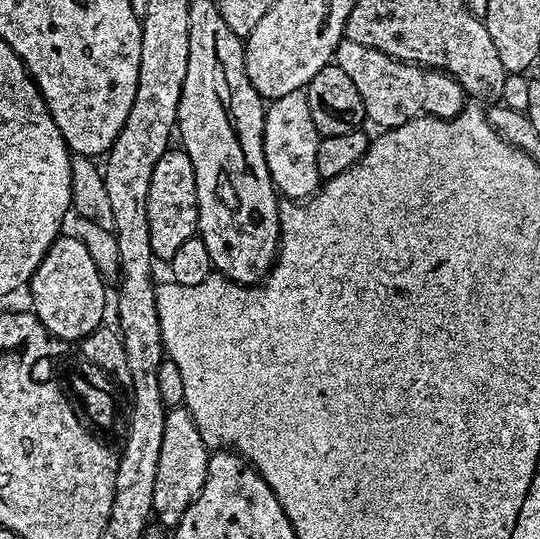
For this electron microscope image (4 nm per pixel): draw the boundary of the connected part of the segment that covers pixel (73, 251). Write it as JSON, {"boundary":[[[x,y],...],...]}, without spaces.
{"boundary":[[[61,234],[55,239],[53,246],[49,246],[45,258],[41,258],[41,266],[37,266],[37,270],[31,275],[29,289],[31,288],[32,305],[30,304],[30,307],[51,336],[56,336],[61,342],[67,340],[78,342],[93,334],[93,330],[104,327],[103,315],[109,312],[109,300],[107,304],[107,288],[103,283],[105,277],[99,271],[97,262],[93,262],[93,254],[85,250],[85,242],[81,242],[78,236]]]}

